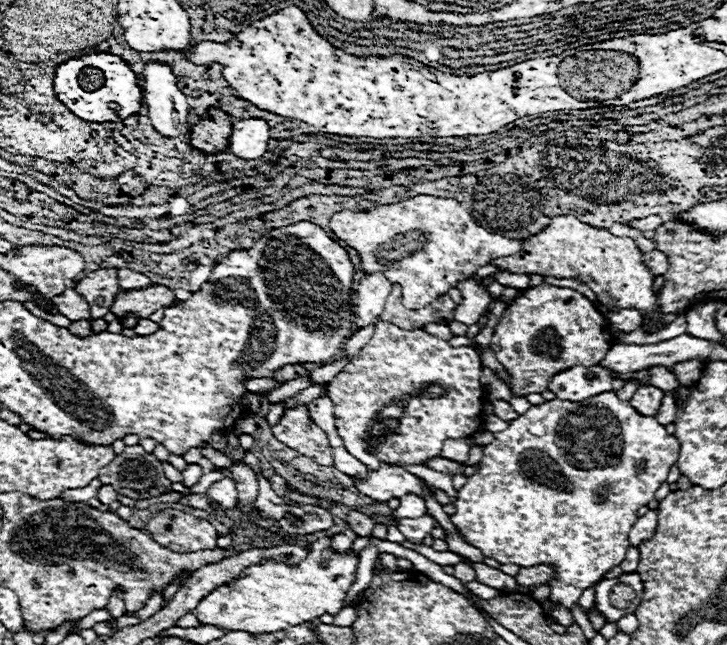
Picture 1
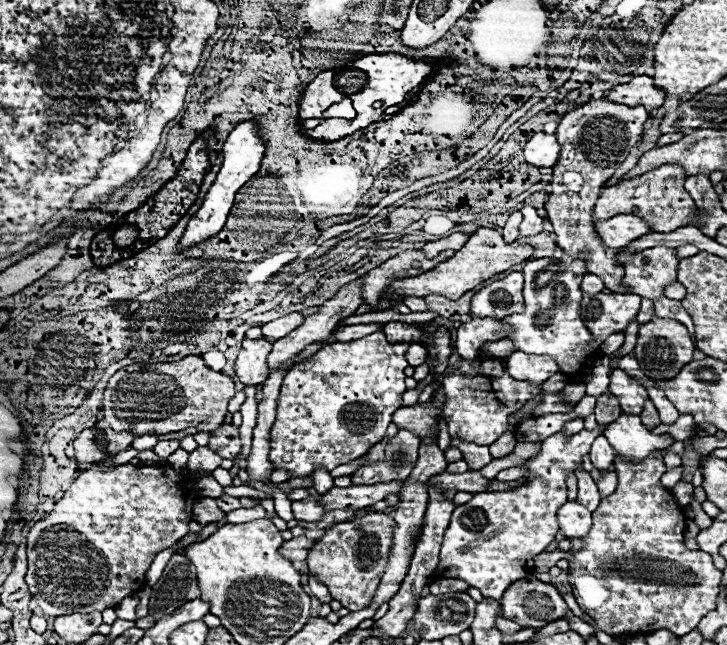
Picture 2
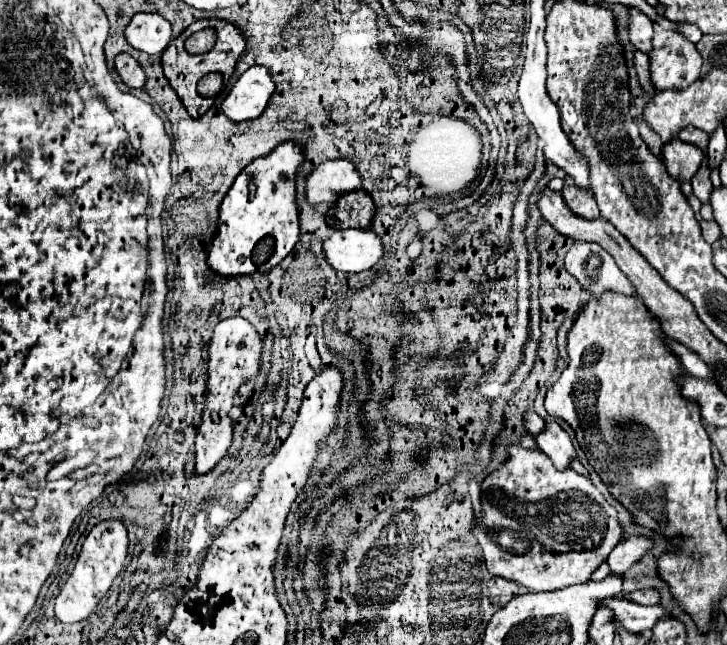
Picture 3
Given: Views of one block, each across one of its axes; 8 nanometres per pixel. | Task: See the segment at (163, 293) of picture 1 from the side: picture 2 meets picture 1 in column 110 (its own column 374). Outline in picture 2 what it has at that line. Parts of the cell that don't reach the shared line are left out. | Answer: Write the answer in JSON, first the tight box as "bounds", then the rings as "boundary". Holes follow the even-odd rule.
{"bounds":[356,228,534,314],"boundary":[[[478,228],[470,240],[452,256],[448,258],[446,262],[440,262],[434,270],[428,270],[426,274],[420,274],[420,276],[414,276],[414,278],[402,278],[402,280],[396,280],[390,288],[386,288],[382,292],[382,298],[378,302],[378,306],[366,306],[362,304],[356,312],[358,314],[366,314],[366,312],[380,312],[380,310],[390,310],[396,302],[402,302],[410,296],[416,296],[416,298],[424,298],[424,296],[430,296],[430,294],[440,294],[440,296],[446,296],[450,300],[458,300],[462,294],[466,294],[468,290],[472,290],[474,286],[478,286],[480,282],[492,278],[494,274],[500,274],[504,270],[508,270],[510,266],[514,264],[520,264],[524,260],[528,260],[532,256],[534,248],[530,244],[520,244],[520,242],[512,242],[512,244],[506,244],[502,240],[502,234],[498,230],[492,230],[492,228]]]}

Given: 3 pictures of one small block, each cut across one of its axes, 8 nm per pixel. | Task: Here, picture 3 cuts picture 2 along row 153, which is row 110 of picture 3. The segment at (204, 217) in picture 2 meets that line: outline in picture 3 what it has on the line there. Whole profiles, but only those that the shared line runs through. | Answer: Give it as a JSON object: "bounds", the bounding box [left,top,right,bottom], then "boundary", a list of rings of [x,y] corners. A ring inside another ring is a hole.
{"bounds":[222,64,276,122],"boundary":[[[260,64],[252,66],[240,76],[230,94],[224,98],[222,112],[234,122],[258,118],[266,110],[274,90],[276,84],[270,70]]]}

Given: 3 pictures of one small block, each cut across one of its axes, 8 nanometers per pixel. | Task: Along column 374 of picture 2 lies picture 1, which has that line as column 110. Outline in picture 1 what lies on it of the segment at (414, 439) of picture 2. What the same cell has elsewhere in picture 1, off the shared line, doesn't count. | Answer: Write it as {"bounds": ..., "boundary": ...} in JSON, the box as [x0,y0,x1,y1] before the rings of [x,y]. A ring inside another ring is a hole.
{"bounds":[100,444,170,498],"boundary":[[[140,444],[126,446],[122,454],[100,470],[102,484],[114,486],[114,490],[128,498],[152,498],[170,490],[170,482],[162,472],[160,460],[146,452]]]}

